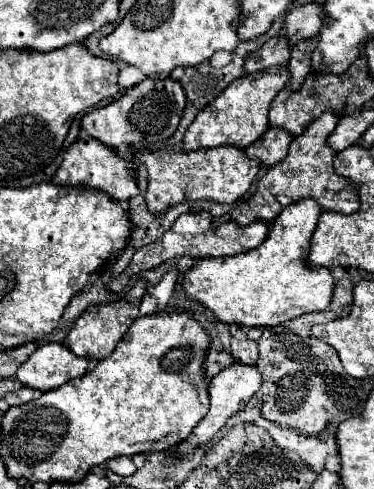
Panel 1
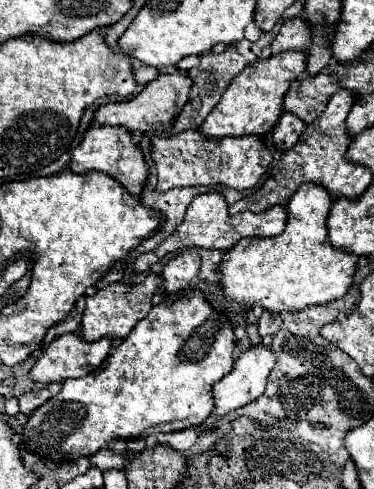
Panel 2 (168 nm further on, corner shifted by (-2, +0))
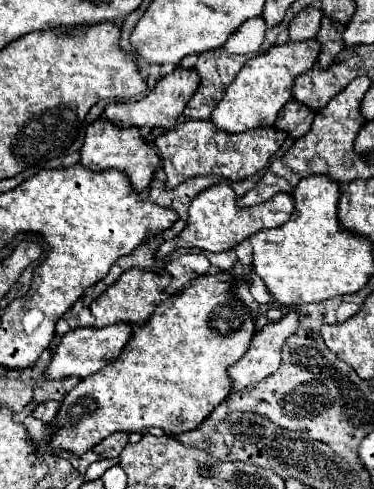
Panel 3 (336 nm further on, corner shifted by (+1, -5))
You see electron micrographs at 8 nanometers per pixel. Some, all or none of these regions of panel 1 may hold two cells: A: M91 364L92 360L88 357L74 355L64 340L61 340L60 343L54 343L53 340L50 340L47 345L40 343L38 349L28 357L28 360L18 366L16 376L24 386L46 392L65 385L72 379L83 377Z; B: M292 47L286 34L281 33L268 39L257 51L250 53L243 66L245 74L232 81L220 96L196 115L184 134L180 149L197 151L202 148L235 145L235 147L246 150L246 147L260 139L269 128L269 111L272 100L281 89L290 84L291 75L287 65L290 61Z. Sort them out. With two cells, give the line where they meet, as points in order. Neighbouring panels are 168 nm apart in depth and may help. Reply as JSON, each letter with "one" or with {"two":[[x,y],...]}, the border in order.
{"A":"one","B":{"two":[[286,66],[268,66],[245,74]]}}

